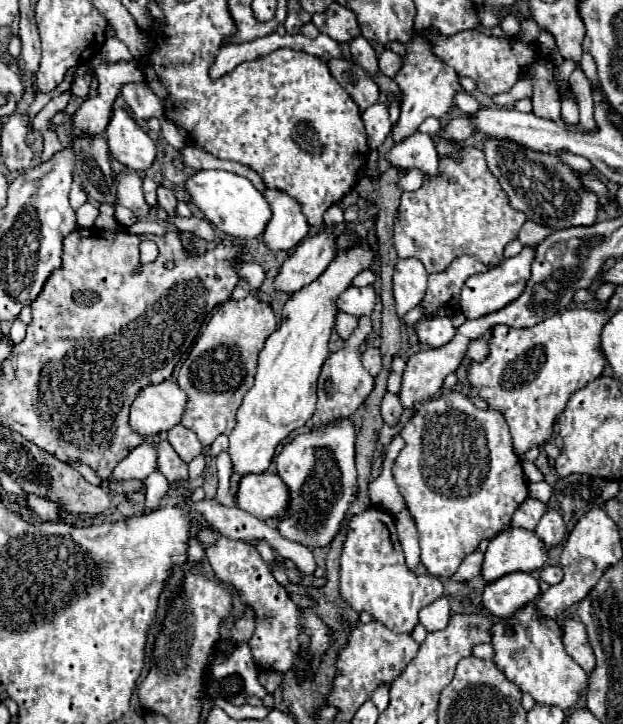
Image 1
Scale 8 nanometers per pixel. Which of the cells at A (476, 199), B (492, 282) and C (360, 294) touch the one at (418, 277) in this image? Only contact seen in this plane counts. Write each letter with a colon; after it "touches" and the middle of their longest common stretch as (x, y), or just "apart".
A: touches (419, 260)
B: apart
C: apart

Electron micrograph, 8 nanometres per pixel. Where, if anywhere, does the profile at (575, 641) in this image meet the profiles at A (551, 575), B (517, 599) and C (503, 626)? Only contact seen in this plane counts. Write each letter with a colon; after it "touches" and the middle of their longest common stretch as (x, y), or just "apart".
A: apart
B: apart
C: touches (568, 652)

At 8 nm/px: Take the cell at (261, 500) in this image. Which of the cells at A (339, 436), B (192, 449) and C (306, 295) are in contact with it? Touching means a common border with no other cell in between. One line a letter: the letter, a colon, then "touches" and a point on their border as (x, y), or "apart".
A: touches (289, 494)
B: apart
C: touches (243, 478)

